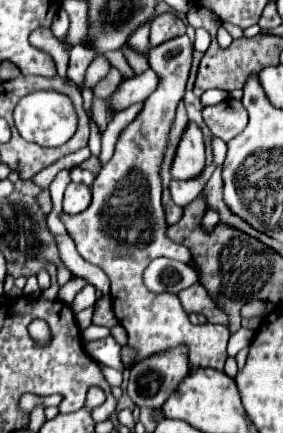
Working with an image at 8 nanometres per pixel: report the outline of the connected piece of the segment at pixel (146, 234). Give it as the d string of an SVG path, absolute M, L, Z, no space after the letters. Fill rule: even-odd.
M187 34L171 38L169 42L163 42L163 46L153 46L149 50L149 66L159 74L159 78L163 78L163 82L145 100L143 110L137 114L137 118L123 130L113 158L103 166L99 180L95 180L93 184L93 202L87 212L81 212L77 216L61 214L61 220L65 222L67 232L75 240L79 254L87 262L99 266L111 280L113 312L119 324L129 334L127 348L135 352L131 366L159 352L173 350L175 346L187 348L189 370L223 370L227 360L225 348L229 340L229 330L225 326L215 326L211 322L191 324L187 312L181 308L177 294L155 294L149 292L143 284L143 270L157 256L177 258L185 264L191 264L193 260L191 252L185 246L175 244L165 236L167 222L161 206L159 178L159 164L163 158L167 132L175 118L177 102L183 98L185 92L185 82L191 68L191 52L193 46ZM113 166L125 170L113 172Z

